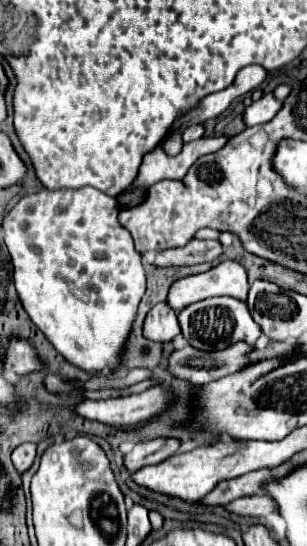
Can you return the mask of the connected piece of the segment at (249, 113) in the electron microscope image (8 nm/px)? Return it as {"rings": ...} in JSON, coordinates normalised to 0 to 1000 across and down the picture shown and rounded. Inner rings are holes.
{"rings":[[[879,168],[860,172],[840,187],[821,187],[801,201],[795,201],[795,223],[801,231],[834,231],[834,227],[860,227],[873,223],[893,209],[906,209],[919,198],[919,187]]]}

